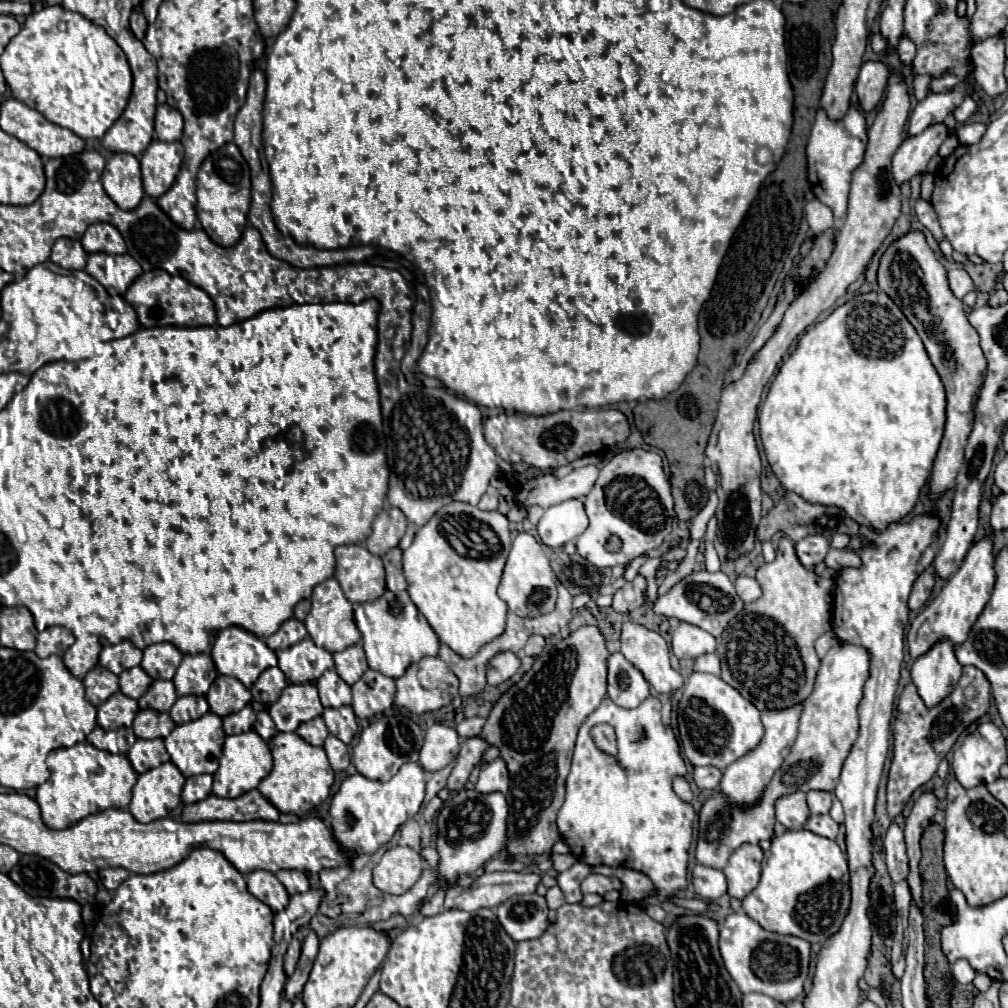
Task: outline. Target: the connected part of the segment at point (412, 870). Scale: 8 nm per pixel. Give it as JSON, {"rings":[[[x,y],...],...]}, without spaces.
{"rings":[[[409,846],[389,848],[373,868],[373,884],[387,894],[405,894],[419,878],[423,858]]]}

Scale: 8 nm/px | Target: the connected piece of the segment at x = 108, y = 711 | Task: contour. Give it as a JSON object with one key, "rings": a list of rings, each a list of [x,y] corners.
{"rings":[[[117,692],[97,708],[97,724],[105,730],[117,730],[121,726],[129,728],[137,712],[137,700]]]}

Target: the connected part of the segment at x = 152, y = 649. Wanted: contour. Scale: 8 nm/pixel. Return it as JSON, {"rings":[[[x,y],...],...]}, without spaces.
{"rings":[[[169,642],[161,644],[151,644],[143,650],[143,670],[153,678],[153,680],[171,680],[183,660],[183,654],[173,648]]]}

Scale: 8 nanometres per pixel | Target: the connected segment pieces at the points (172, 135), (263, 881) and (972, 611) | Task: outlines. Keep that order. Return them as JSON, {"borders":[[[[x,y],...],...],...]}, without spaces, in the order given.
{"borders":[[[[169,104],[157,106],[155,116],[155,138],[163,142],[175,142],[183,134],[183,116]]],[[[253,870],[245,876],[245,882],[247,882],[249,892],[257,900],[267,904],[273,912],[279,912],[287,906],[289,894],[287,894],[285,886],[275,878],[275,874],[265,872],[265,870]]],[[[985,538],[971,546],[961,568],[947,580],[945,588],[937,594],[937,598],[929,606],[925,606],[925,610],[911,622],[911,628],[907,632],[911,658],[923,656],[939,640],[951,640],[953,646],[959,646],[961,642],[965,642],[973,624],[983,612],[983,606],[989,602],[993,584],[995,584],[995,570],[993,570],[991,542]]]]}

